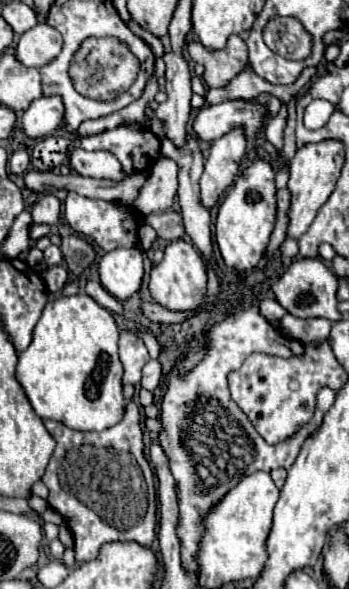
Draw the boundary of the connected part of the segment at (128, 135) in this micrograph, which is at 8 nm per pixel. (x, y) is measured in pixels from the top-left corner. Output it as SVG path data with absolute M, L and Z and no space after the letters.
M120 125L112 131L81 138L80 147L87 151L112 151L126 175L152 169L160 159L160 139L144 127L134 129L128 125Z

